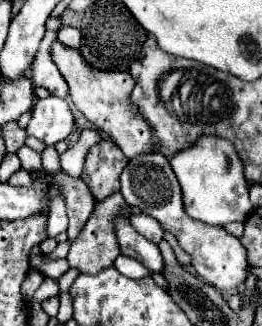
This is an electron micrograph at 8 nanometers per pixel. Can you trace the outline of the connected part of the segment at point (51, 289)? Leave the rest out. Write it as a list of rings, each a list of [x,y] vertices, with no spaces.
[[[45,278],[43,284],[41,284],[41,286],[37,288],[37,292],[35,292],[35,302],[43,302],[43,300],[47,300],[47,298],[51,298],[51,296],[57,296],[57,294],[59,294],[57,280]]]

